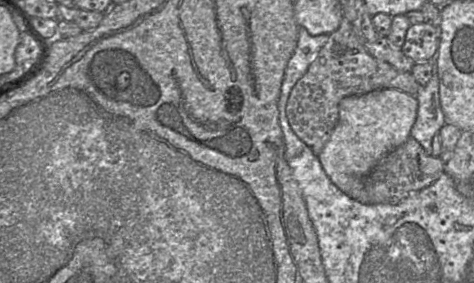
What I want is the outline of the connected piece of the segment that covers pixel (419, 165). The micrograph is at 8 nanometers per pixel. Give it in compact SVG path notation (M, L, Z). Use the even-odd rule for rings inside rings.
M410 136L403 144L385 155L364 179L364 187L373 203L397 203L411 192L436 181L444 172L439 156L428 155L421 144Z

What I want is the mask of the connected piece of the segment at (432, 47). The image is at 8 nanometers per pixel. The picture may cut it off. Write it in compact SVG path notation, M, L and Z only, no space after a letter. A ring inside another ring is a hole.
M428 21L411 24L407 30L405 42L401 47L406 57L414 62L429 61L438 51L441 29Z

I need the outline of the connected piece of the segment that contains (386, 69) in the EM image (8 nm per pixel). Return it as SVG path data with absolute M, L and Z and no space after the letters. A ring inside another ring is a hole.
M343 17L339 28L329 35L304 76L293 87L287 104L287 116L295 134L319 155L338 120L339 103L347 96L393 88L416 96L421 88L410 72L401 72L368 53L358 41L352 24Z

